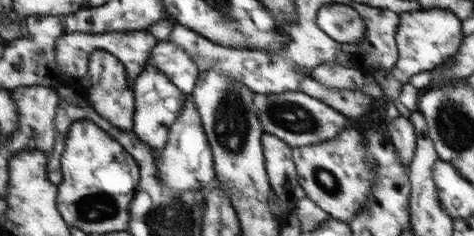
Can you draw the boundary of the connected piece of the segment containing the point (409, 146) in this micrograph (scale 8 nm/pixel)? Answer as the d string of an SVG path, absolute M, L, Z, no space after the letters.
M403 115L393 117L388 122L386 130L387 138L392 142L407 170L411 159L414 158L417 142L417 135L410 117L403 117Z

